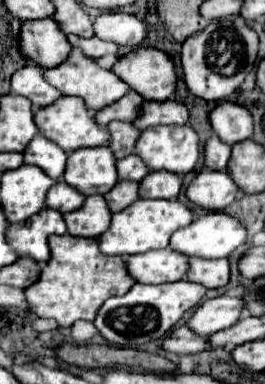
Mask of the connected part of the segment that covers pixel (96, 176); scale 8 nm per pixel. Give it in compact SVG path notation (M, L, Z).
M108 146L80 148L68 156L64 180L84 196L106 194L116 182L116 158Z

